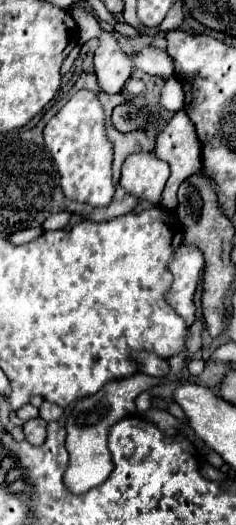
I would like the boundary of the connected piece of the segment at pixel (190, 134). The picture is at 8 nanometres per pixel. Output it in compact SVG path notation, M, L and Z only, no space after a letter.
M185 110L175 112L175 116L171 118L171 122L167 124L167 128L163 130L163 134L157 136L153 154L157 158L161 158L163 162L167 162L170 168L170 176L166 182L160 205L167 210L175 210L178 205L177 188L183 182L183 178L189 178L195 170L201 168L201 142L195 134L195 126L191 122L191 118L187 116Z

